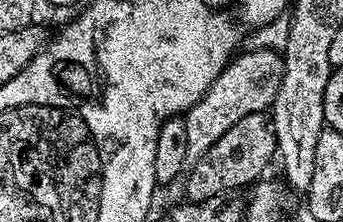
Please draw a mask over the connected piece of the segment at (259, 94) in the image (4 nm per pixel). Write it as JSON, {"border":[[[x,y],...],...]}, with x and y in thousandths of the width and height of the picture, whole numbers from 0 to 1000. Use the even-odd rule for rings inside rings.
{"border":[[[802,221],[729,225],[679,252],[665,297],[636,338],[636,356],[612,374],[612,410],[601,410],[601,428],[589,428],[589,446],[577,446],[577,464],[566,464],[566,482],[554,482],[548,505],[534,514],[551,730],[577,725],[589,698],[601,698],[601,680],[612,680],[612,662],[624,662],[624,644],[636,644],[636,626],[647,626],[647,608],[659,608],[659,590],[671,590],[671,572],[694,554],[694,536],[717,536],[717,518],[790,495],[810,428],[810,392],[822,392],[825,351],[828,266]]]}

